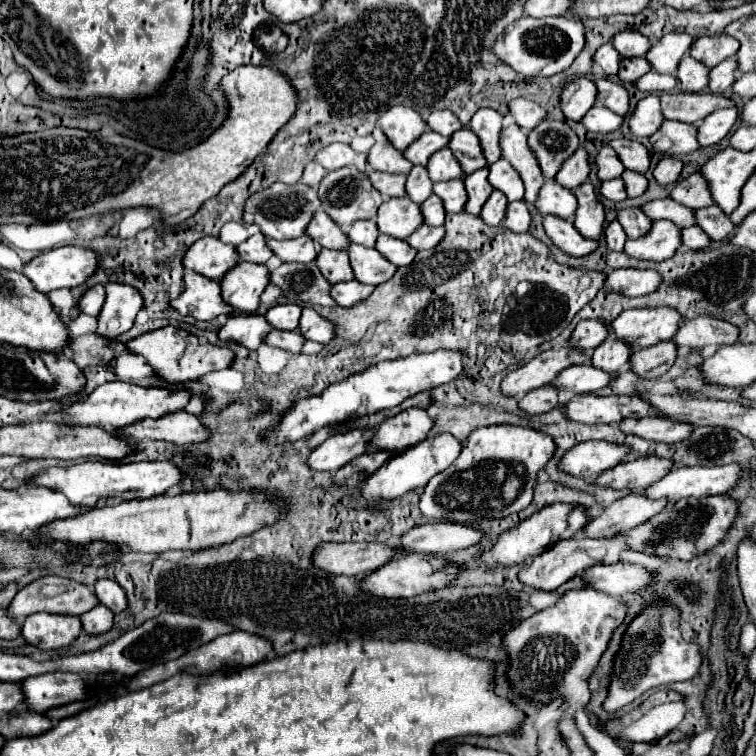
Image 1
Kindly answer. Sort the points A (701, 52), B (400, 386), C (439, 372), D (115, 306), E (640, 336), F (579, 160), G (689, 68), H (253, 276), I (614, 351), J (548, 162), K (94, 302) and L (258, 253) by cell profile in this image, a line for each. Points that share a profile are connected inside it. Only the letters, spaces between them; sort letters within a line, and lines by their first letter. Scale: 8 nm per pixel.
A
B C
D
E
F
G
H
I
J
K
L

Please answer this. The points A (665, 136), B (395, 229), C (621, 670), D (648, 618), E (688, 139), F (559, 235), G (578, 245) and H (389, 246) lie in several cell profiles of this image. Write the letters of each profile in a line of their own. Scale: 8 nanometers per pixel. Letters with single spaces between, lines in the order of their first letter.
A E
B
C D
F G
H

